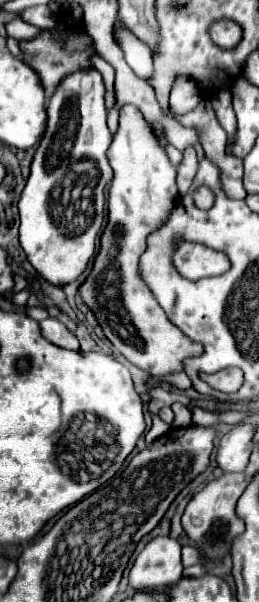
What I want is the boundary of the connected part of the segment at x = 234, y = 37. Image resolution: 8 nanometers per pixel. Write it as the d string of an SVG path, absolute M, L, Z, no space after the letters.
M215 22L213 28L211 28L211 38L217 46L225 48L225 50L231 50L239 40L241 40L241 28L239 24L235 22Z

